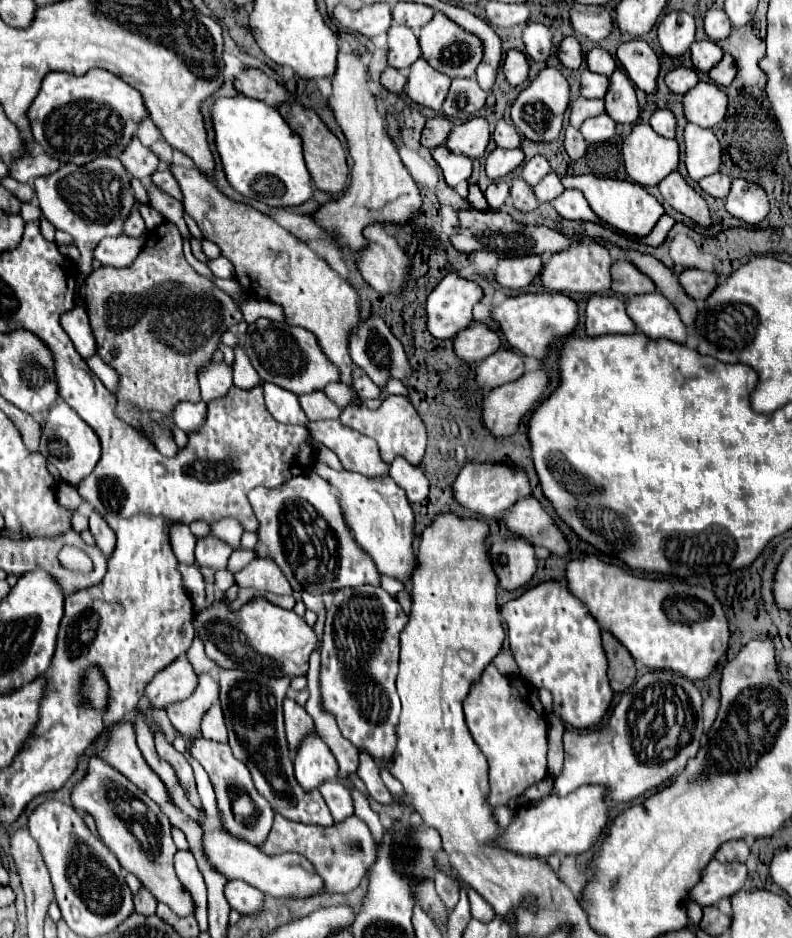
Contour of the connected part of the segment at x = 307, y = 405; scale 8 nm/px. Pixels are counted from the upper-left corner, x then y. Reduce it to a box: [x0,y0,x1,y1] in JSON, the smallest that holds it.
[299,391,341,421]

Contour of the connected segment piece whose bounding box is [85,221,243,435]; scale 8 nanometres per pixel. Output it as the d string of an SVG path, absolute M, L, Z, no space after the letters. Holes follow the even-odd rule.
M163 221L157 229L149 231L147 243L139 257L123 269L115 267L101 267L95 269L87 277L87 313L91 319L91 327L97 339L97 355L107 361L111 367L119 371L119 415L123 421L133 425L135 429L143 431L145 435L151 435L151 419L143 413L149 409L161 411L167 415L165 423L171 429L171 405L179 401L199 401L199 383L197 383L197 369L203 365L203 361L209 361L213 351L217 349L217 343L221 339L221 333L227 329L233 329L241 319L241 307L239 301L221 291L215 283L211 283L207 277L199 275L185 259L183 255L183 239L179 229L171 221ZM179 307L179 315L175 315L173 323L173 345L167 345L159 337L159 319L163 313L173 311Z

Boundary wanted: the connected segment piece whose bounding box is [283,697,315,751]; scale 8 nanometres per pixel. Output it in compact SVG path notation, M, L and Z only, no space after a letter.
M287 697L283 701L283 711L285 711L287 741L291 745L291 751L295 751L299 747L299 743L303 741L303 737L315 731L315 725L313 725L313 719L309 717L309 713L305 711L305 707L301 707L291 697Z

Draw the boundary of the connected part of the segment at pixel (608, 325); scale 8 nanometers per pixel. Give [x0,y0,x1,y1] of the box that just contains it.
[585,295,637,337]

